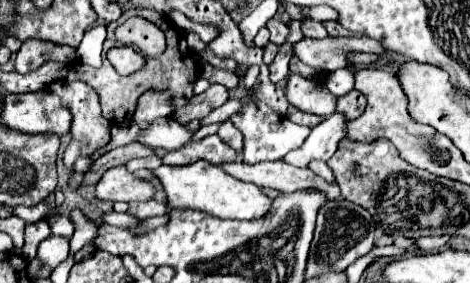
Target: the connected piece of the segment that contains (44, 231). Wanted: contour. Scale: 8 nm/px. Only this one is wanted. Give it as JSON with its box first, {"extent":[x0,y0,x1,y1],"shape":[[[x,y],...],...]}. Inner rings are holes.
{"extent":[22,221,50,261],"shape":[[[36,221],[36,223],[28,223],[26,225],[26,237],[24,237],[24,247],[22,247],[22,255],[30,261],[36,257],[36,249],[40,245],[40,241],[44,241],[50,235],[50,227],[46,225],[46,221]]]}

